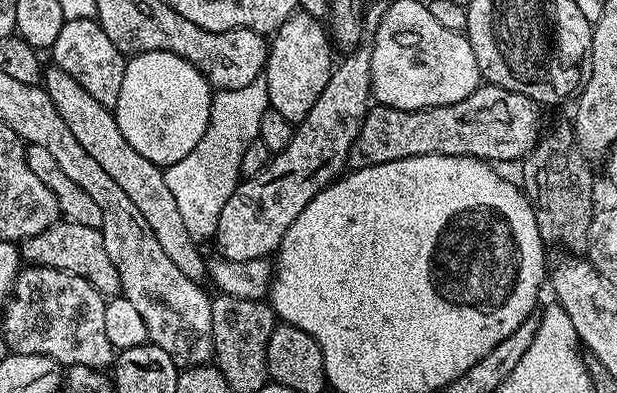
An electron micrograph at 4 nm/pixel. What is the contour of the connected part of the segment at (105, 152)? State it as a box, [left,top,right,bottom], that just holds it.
[42,64,205,284]

